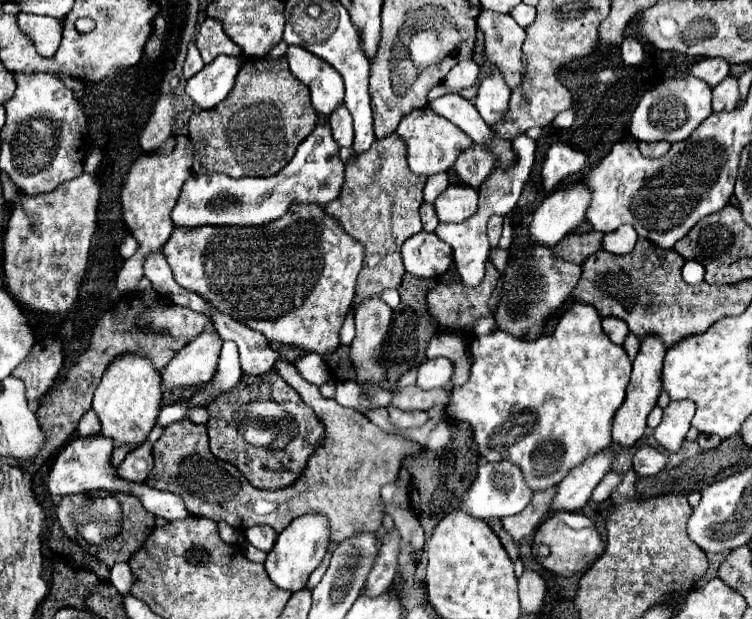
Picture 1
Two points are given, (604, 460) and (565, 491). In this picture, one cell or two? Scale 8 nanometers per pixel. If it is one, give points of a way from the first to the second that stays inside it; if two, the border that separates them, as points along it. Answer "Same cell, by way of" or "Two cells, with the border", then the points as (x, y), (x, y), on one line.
Same cell, by way of (587, 481)

